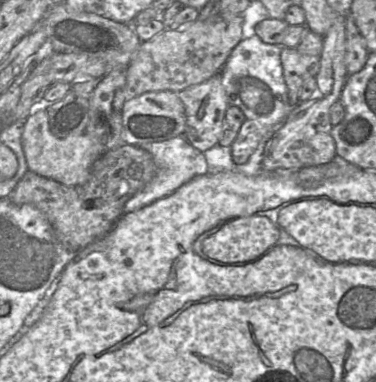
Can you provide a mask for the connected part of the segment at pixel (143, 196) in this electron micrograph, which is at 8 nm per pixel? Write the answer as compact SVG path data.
M184 135L164 141L145 143L138 147L148 151L152 155L157 172L154 178L142 190L127 200L123 208L124 213L134 212L148 206L154 201L172 194L194 177L211 172L203 152L193 147L184 138Z

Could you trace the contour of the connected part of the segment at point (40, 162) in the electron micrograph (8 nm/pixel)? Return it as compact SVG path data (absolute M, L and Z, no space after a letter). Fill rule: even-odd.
M46 110L27 117L21 141L29 171L68 186L85 183L93 163L106 151L102 139L89 136L85 132L66 138L56 137L50 130Z

